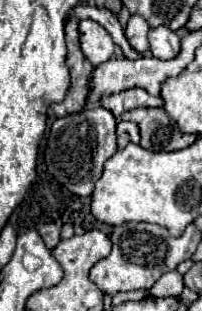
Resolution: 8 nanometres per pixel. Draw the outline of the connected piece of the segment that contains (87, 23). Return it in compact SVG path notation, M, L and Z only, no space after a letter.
M83 19L79 21L79 33L81 33L79 37L81 49L93 65L101 65L115 57L115 43L99 23L91 19Z

